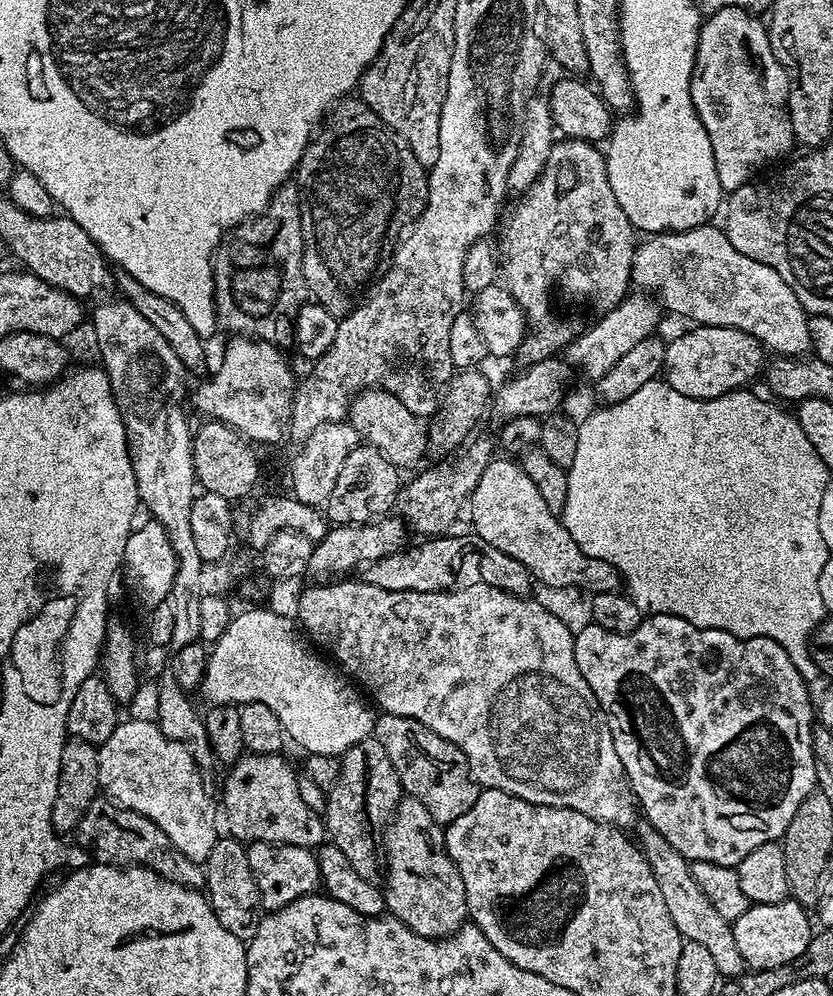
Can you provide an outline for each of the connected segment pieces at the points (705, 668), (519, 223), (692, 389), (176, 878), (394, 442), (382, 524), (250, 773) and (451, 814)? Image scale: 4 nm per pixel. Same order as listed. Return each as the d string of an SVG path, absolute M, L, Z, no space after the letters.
M661 611L645 615L641 619L639 626L634 630L630 630L630 634L614 634L610 630L602 630L602 626L591 623L580 632L575 633L575 637L574 662L578 662L578 670L582 670L582 678L586 678L590 690L594 690L594 694L606 714L606 722L610 726L610 734L614 738L614 750L618 750L618 758L624 767L624 775L631 795L634 797L635 803L636 800L640 803L640 808L645 814L643 817L647 820L647 823L652 824L654 830L658 830L658 834L662 834L662 838L666 838L666 842L670 842L670 846L674 846L674 850L678 850L678 854L682 854L689 862L701 860L702 862L714 862L718 866L735 868L737 864L742 862L742 858L746 858L746 854L750 854L750 850L758 850L758 846L779 841L783 837L790 818L794 818L798 806L802 806L802 802L812 793L816 786L816 779L814 778L814 750L812 749L814 700L811 695L808 697L809 685L806 683L804 675L797 670L794 662L790 662L786 650L782 650L782 646L778 646L778 642L774 642L770 638L762 638L761 636L755 636L749 640L741 640L740 637L729 632L723 632L717 628L699 628L690 622L686 622L686 618L671 616L670 613Z
M564 138L561 141L561 144L560 141L553 143L550 158L541 176L522 193L517 199L520 201L512 209L509 207L503 213L498 224L498 264L502 269L502 284L518 302L528 327L524 341L514 353L515 359L520 359L524 366L557 355L567 349L578 335L578 328L570 321L556 316L552 309L552 291L560 284L560 292L566 299L585 300L590 307L597 308L600 314L617 308L621 300L629 295L632 263L638 247L637 233L630 218L626 218L626 210L622 210L618 198L614 198L614 190L610 190L605 153L601 149L599 152L596 149L599 147L587 140Z
M702 324L667 341L664 349L663 379L674 390L690 398L709 400L743 389L766 364L766 349L748 332Z
M97 798L86 810L86 814L82 814L74 839L79 847L90 854L93 861L101 864L152 868L170 882L178 882L182 886L197 890L205 887L203 867L178 851L170 838L166 838L166 834L158 830L154 821L130 808L113 804L107 798Z
M379 386L365 387L363 392L357 392L353 396L347 419L363 443L372 444L382 450L389 462L397 466L418 463L424 456L424 447L427 449L430 444L425 421L406 410L406 406L402 406L402 402L394 393Z
M385 514L366 524L338 524L329 527L327 534L321 540L315 541L307 575L313 576L316 584L331 584L347 577L351 568L380 560L391 552L399 552L405 547L404 539L410 536L409 529L395 515Z
M248 752L240 757L235 764L227 769L228 777L224 780L224 804L222 800L222 816L228 819L227 831L231 833L235 839L241 842L270 842L271 844L289 844L290 846L302 846L303 848L311 848L313 850L320 847L326 840L326 829L321 813L310 810L306 806L306 802L302 802L302 794L298 794L298 772L291 768L286 761L283 760L283 755L271 752L270 754L262 754L261 752Z
M384 712L375 717L372 736L386 750L390 762L400 779L400 787L409 797L415 798L430 810L437 824L447 826L454 818L462 818L482 791L472 776L466 754L446 738L434 734L422 722L398 714Z

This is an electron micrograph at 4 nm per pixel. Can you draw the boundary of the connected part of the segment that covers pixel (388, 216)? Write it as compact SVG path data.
M345 98L324 117L294 173L302 189L304 274L313 301L336 317L352 311L358 298L373 287L378 273L390 261L400 237L422 214L428 201L428 173L406 138L382 122L363 100Z

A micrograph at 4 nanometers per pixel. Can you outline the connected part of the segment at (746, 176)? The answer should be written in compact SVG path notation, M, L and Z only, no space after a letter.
M723 8L711 13L701 23L700 37L696 43L692 101L702 126L706 126L706 134L710 134L718 182L728 194L753 179L763 164L775 165L783 161L789 155L787 152L794 148L792 122L788 113L788 74L770 46L765 21L760 19L747 8Z

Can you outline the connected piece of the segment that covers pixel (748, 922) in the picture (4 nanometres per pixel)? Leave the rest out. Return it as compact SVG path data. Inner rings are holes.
M789 898L773 904L751 905L742 918L731 921L734 942L738 942L738 954L742 954L745 965L757 972L772 970L802 955L814 933L813 921L810 916L808 921L804 912L807 912L805 905Z

